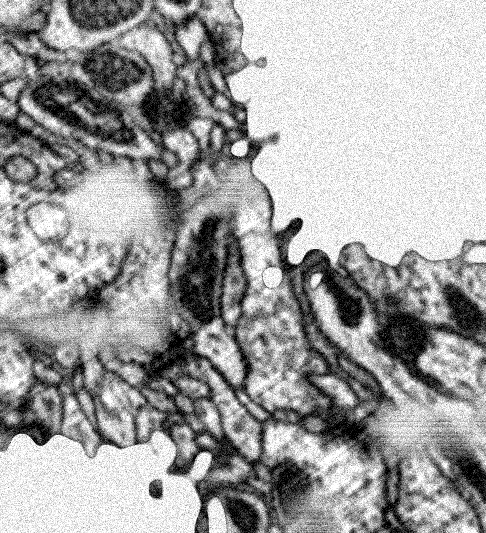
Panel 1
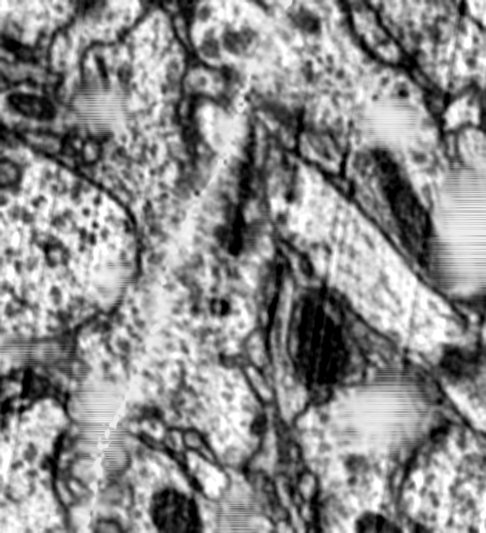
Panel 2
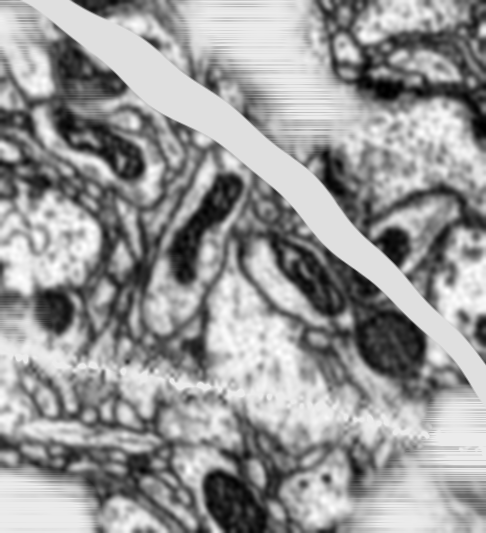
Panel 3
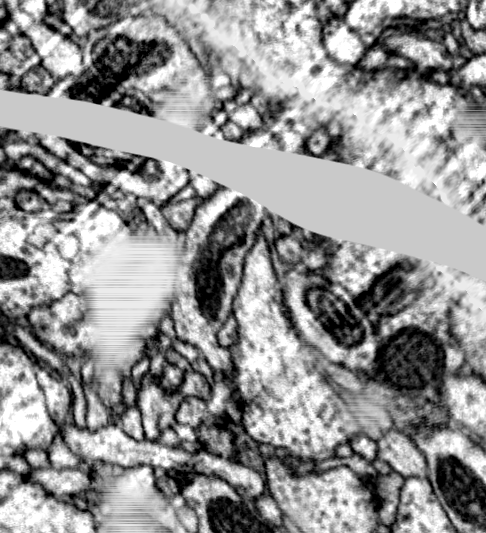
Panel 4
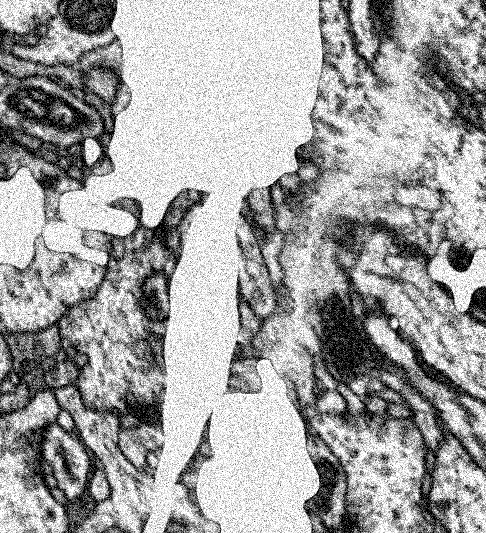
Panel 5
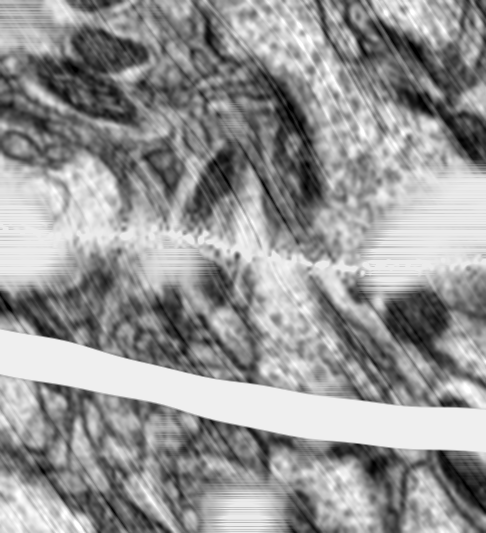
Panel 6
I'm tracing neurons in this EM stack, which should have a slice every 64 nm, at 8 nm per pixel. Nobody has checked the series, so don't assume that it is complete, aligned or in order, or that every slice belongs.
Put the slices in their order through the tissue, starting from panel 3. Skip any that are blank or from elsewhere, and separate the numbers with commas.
3, 4, 6, 1, 5, 2

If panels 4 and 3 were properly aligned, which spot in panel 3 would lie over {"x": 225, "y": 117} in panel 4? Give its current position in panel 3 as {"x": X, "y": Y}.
{"x": 189, "y": 141}

